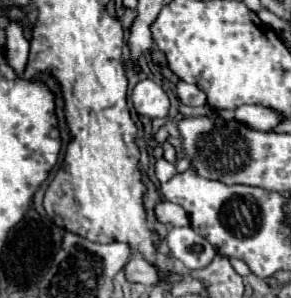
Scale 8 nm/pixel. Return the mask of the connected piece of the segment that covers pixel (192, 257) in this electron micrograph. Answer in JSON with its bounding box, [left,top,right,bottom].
[167,227,217,269]

